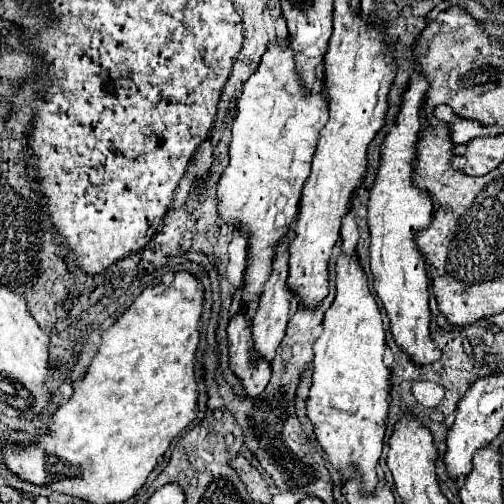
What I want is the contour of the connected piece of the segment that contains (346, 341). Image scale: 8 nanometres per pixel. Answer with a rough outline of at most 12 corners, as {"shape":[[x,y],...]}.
{"shape":[[339,253],[307,417],[377,487],[389,369],[359,255]]}

